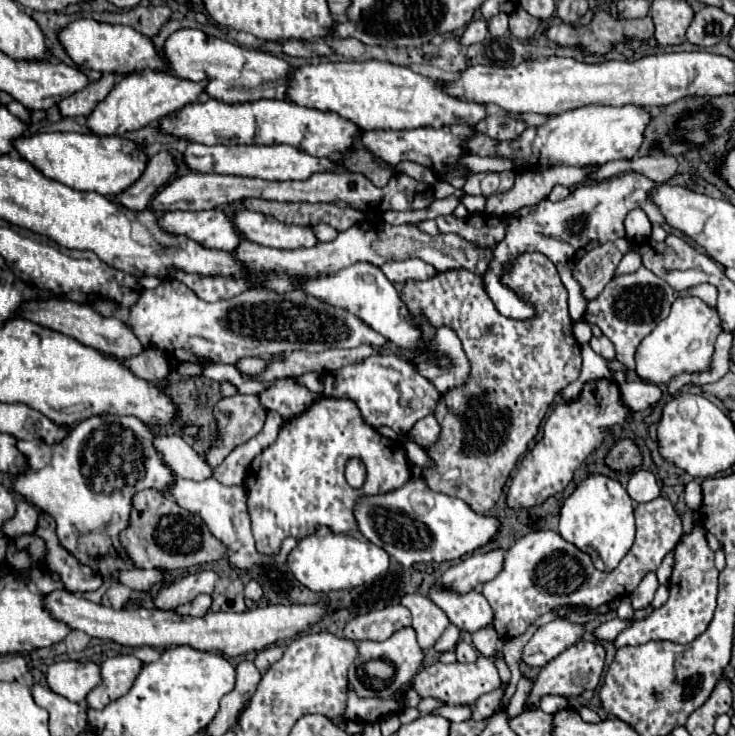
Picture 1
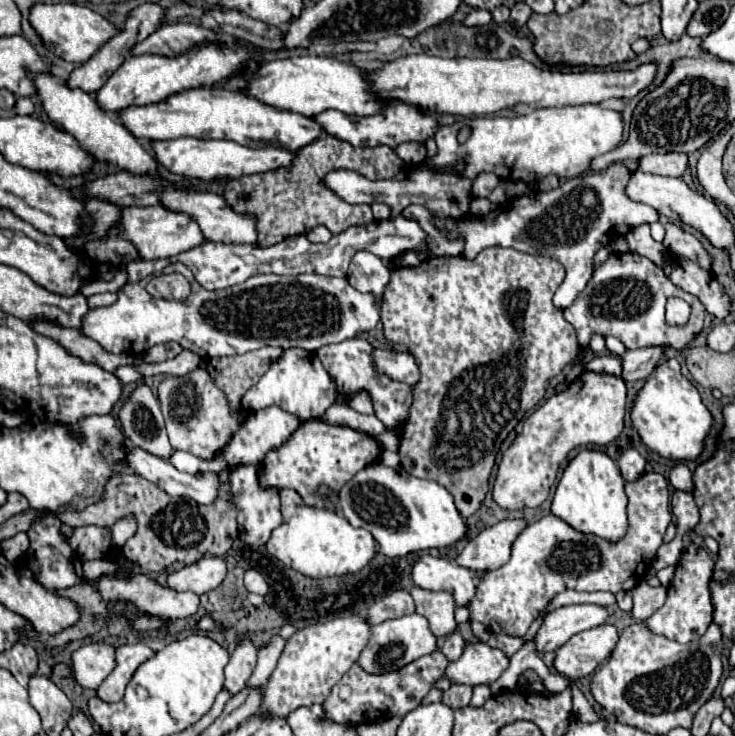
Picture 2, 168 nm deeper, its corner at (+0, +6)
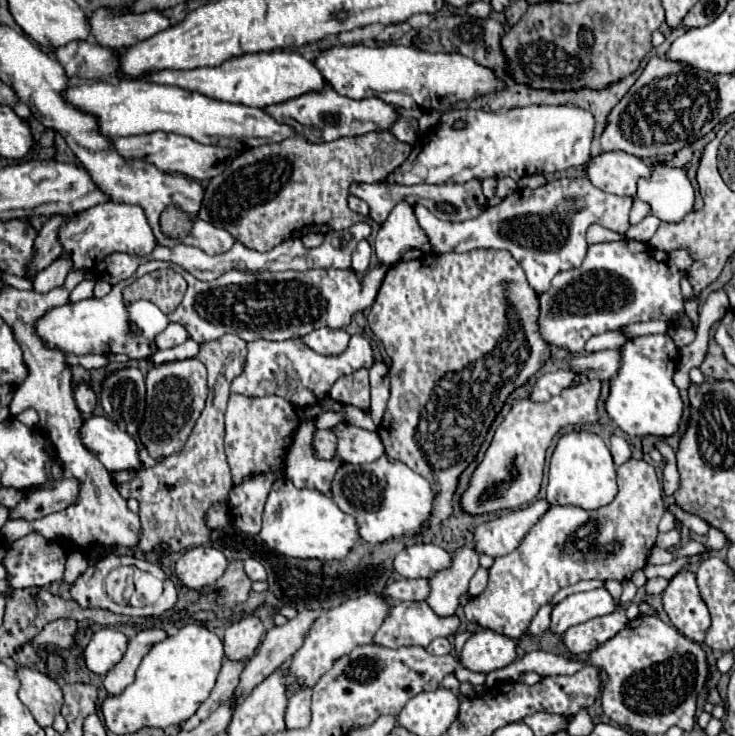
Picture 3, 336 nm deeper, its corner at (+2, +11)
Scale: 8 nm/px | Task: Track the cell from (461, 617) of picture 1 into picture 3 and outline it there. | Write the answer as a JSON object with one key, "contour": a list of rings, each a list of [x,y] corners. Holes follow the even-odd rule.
{"contour":[[[434,544],[406,546],[394,558],[394,570],[404,578],[432,578],[436,572],[448,568],[452,556]]]}

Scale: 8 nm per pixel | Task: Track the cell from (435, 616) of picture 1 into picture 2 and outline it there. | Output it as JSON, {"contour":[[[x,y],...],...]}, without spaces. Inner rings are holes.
{"contour":[[[412,587],[410,595],[414,597],[416,613],[428,619],[430,631],[436,637],[444,637],[456,631],[456,621],[454,621],[456,607],[450,593],[434,593],[434,591],[424,591],[420,587]]]}

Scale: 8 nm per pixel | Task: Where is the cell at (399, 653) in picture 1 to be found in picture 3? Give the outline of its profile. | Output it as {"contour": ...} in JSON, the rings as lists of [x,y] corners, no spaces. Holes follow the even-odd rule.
{"contour":[[[396,602],[380,626],[380,630],[374,636],[374,642],[388,646],[388,648],[400,648],[400,646],[428,646],[438,636],[452,636],[460,628],[458,616],[436,616],[432,608],[426,602]]]}

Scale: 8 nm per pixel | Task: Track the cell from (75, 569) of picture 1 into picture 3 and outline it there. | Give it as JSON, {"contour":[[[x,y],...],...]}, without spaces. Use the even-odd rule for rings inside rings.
{"contour":[[[36,532],[12,542],[6,548],[6,556],[4,556],[4,568],[8,572],[10,588],[28,588],[28,586],[44,588],[44,586],[60,580],[62,572],[64,572],[66,556],[68,556],[68,552],[60,544],[44,540],[44,536],[40,536]]]}

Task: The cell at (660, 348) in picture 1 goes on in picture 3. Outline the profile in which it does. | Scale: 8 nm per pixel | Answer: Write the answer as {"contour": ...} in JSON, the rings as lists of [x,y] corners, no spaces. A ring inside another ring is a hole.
{"contour":[[[602,350],[592,352],[588,356],[574,356],[570,362],[570,370],[574,374],[582,374],[588,378],[598,378],[600,382],[608,382],[620,364],[620,352],[618,350]]]}

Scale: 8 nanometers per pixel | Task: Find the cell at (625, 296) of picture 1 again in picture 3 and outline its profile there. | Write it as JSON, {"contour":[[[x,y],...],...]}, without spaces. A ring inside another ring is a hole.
{"contour":[[[626,240],[594,244],[588,248],[580,268],[558,272],[552,280],[552,288],[538,294],[538,324],[544,342],[580,350],[590,334],[602,334],[646,320],[676,320],[684,312],[680,278],[690,270],[692,258],[688,250],[674,250],[672,254],[654,252],[656,250],[644,242],[638,242],[634,248],[628,246]]]}

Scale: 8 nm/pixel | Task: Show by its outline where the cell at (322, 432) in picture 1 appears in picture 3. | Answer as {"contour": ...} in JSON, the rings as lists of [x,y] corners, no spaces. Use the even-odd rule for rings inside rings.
{"contour":[[[318,430],[314,434],[314,448],[320,458],[332,458],[336,452],[336,436],[330,430]]]}

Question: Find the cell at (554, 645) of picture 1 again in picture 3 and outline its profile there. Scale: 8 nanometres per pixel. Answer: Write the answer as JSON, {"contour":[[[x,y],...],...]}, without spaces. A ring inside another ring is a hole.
{"contour":[[[596,588],[590,592],[570,594],[562,602],[556,604],[552,612],[550,630],[554,634],[564,634],[570,626],[582,624],[590,618],[612,614],[616,610],[616,600],[610,596],[606,588]]]}

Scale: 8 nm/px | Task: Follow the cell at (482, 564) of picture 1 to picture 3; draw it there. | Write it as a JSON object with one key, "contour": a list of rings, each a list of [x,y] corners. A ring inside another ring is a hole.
{"contour":[[[536,500],[526,508],[512,510],[506,516],[478,526],[474,534],[474,548],[492,558],[510,554],[518,548],[530,528],[548,512],[548,508],[550,504],[546,500]]]}

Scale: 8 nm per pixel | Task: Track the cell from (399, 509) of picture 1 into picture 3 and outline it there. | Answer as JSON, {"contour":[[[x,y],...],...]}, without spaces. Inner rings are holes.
{"contour":[[[380,456],[370,464],[342,464],[332,480],[332,498],[338,508],[356,518],[358,534],[372,544],[422,532],[422,522],[432,512],[432,488],[428,480],[404,462]]]}

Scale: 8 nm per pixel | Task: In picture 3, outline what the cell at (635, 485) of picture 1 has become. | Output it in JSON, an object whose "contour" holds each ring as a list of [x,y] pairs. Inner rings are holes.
{"contour":[[[610,436],[610,452],[614,458],[614,464],[620,466],[622,462],[626,462],[628,458],[632,458],[632,452],[628,448],[628,442],[622,436]]]}

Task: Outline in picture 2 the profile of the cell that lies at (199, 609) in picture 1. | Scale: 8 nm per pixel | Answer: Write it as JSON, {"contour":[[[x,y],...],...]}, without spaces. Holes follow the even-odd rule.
{"contour":[[[136,575],[136,577],[100,577],[98,581],[98,591],[100,595],[106,599],[106,601],[112,601],[112,599],[126,599],[130,603],[136,603],[136,607],[142,611],[142,613],[148,613],[148,615],[158,615],[162,619],[184,619],[184,617],[190,617],[190,615],[196,615],[198,613],[198,607],[200,607],[200,597],[196,593],[178,593],[178,591],[172,591],[168,587],[162,587],[158,585],[156,581],[148,579],[146,575]]]}

